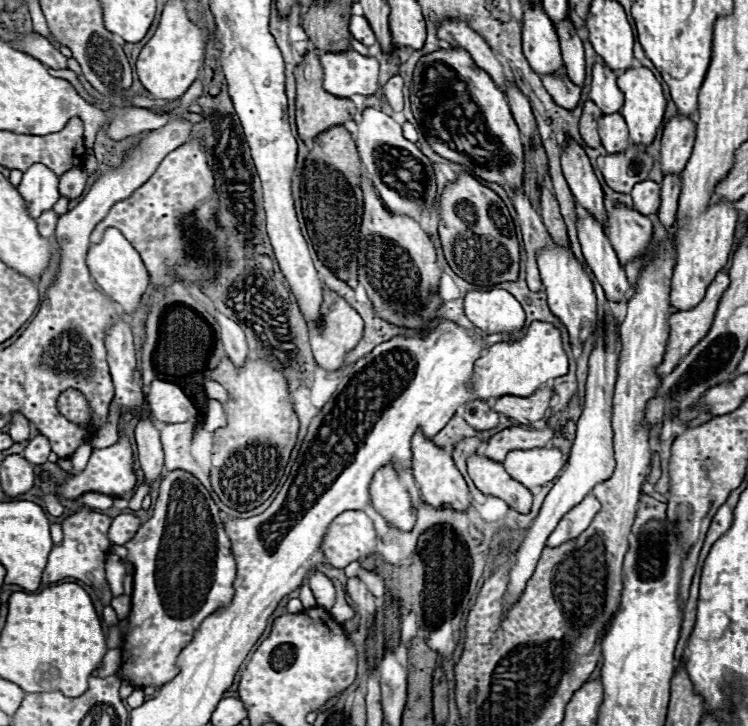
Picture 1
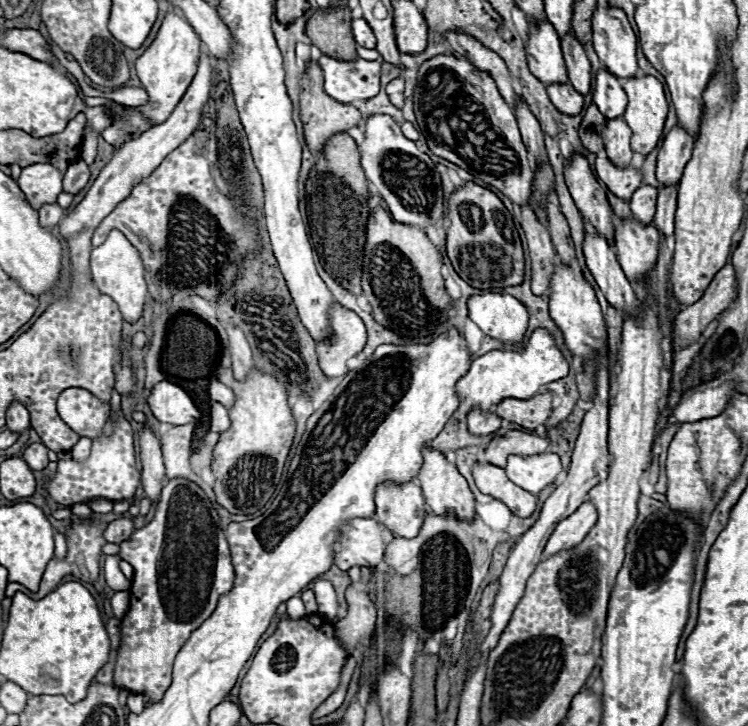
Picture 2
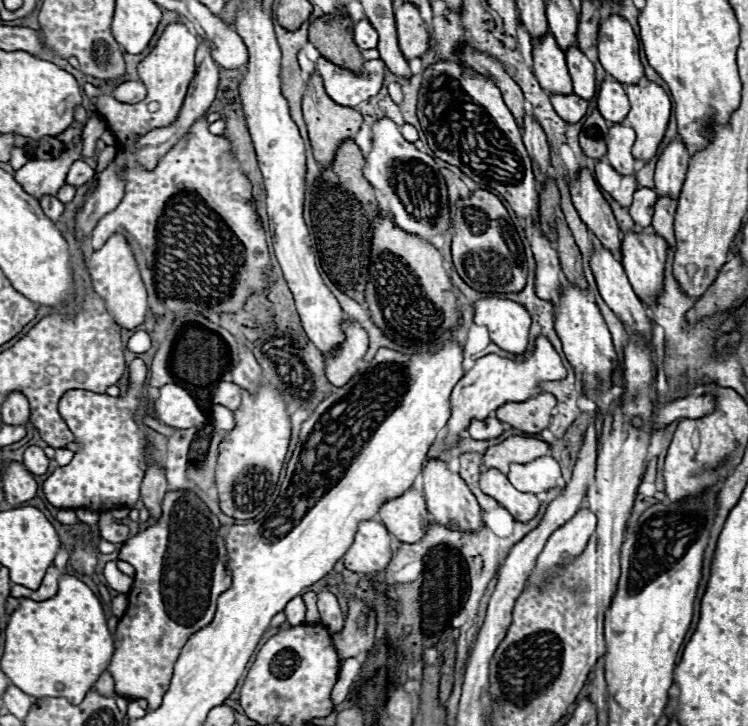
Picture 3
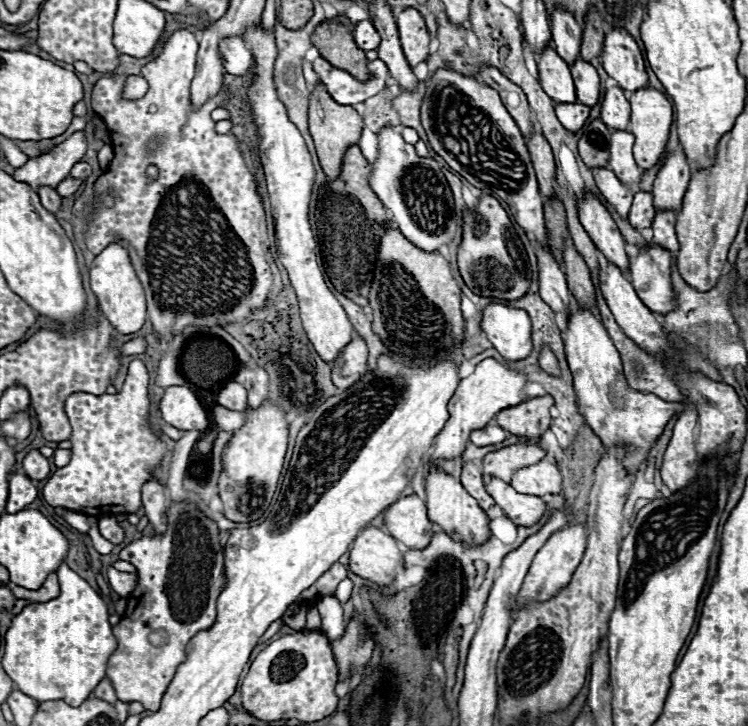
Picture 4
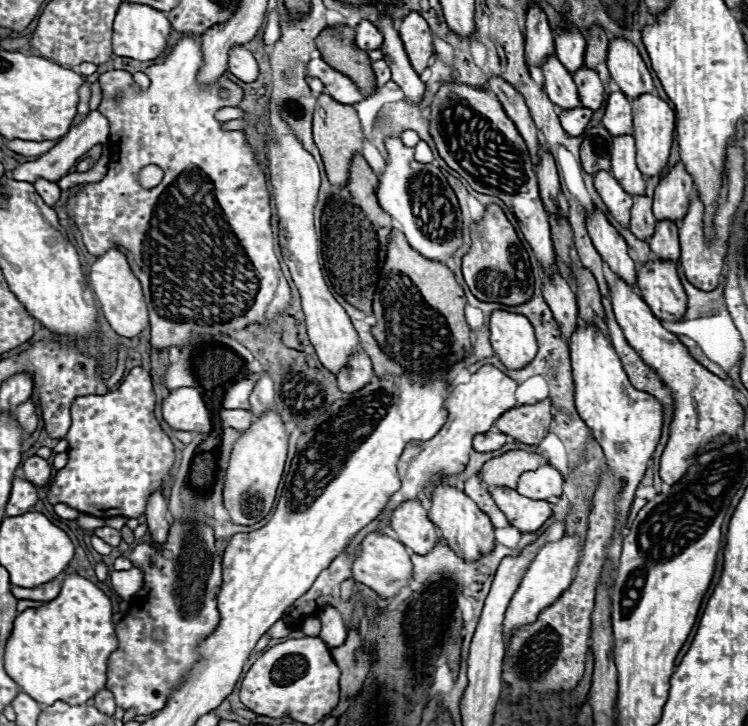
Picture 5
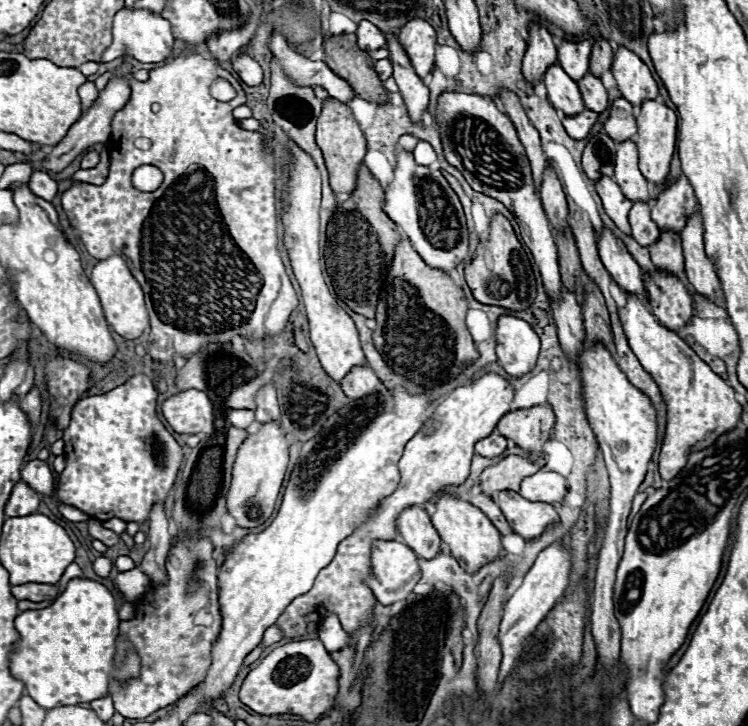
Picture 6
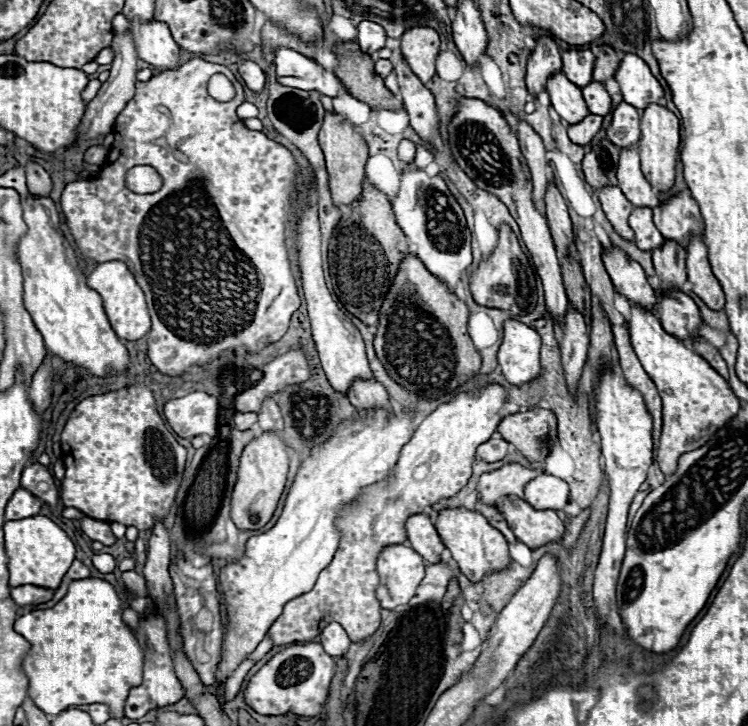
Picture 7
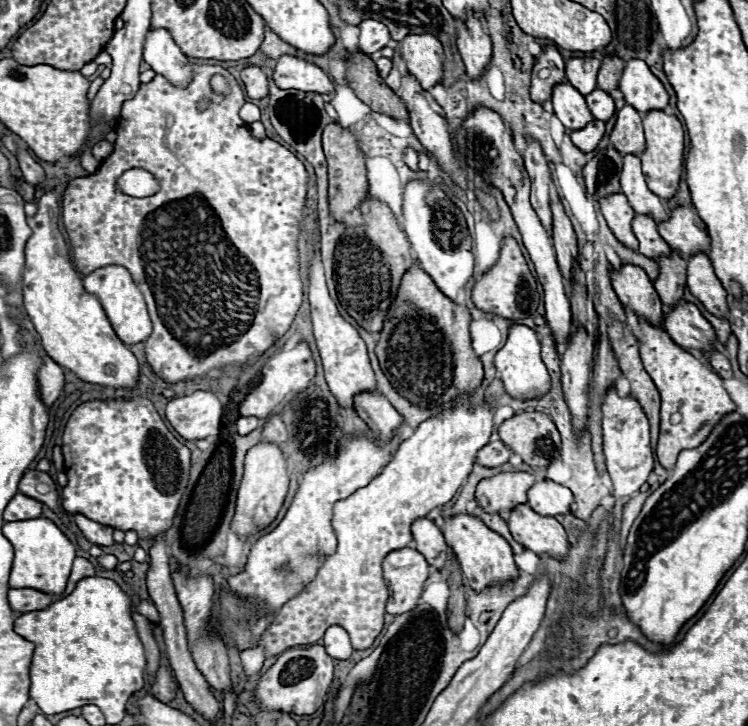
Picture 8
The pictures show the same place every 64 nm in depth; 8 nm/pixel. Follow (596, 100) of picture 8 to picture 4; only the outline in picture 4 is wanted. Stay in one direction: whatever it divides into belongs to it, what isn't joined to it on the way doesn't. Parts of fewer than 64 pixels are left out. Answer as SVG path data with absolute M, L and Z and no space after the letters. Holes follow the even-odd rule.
M578 58L572 66L572 76L576 84L576 98L584 106L596 106L600 100L600 78L592 64Z

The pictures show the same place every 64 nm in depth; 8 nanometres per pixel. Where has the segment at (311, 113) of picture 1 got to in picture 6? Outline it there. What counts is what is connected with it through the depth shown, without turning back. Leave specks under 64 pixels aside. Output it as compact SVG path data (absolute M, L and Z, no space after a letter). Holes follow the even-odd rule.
M332 98L328 102L324 102L322 114L318 118L316 142L318 142L320 150L324 152L326 168L330 172L330 186L332 186L334 194L352 194L356 190L356 182L358 182L358 168L366 156L366 140L364 140L360 126L352 118L352 112L344 104L340 104Z

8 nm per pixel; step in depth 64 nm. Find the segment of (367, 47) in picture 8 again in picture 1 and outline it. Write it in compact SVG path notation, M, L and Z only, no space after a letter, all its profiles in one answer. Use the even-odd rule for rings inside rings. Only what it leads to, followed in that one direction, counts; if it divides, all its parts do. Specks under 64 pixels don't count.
M352 16L352 18L350 18L350 32L352 32L352 36L354 36L358 42L362 42L364 46L372 46L372 44L376 42L370 24L368 24L366 18L362 18L362 16Z

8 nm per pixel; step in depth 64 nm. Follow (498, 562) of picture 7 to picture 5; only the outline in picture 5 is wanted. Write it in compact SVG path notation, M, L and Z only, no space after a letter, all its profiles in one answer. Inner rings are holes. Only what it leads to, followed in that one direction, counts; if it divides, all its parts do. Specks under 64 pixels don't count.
M438 482L434 492L432 492L432 510L428 512L430 520L440 528L442 538L448 542L448 546L468 562L478 560L484 554L490 554L496 546L494 538L494 526L490 518L458 488L448 486L446 482Z

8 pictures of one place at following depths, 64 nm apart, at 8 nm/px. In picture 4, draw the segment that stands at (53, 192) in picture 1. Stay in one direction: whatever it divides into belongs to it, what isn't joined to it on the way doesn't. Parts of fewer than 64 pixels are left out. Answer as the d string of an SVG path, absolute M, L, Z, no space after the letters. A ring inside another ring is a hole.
M96 116L100 126L90 124L90 134L86 130L74 132L68 140L54 146L48 154L42 154L38 158L30 158L24 166L16 168L14 178L18 182L30 184L32 190L38 190L38 186L58 186L64 178L68 178L72 166L82 160L92 140L104 140L106 126L100 116Z

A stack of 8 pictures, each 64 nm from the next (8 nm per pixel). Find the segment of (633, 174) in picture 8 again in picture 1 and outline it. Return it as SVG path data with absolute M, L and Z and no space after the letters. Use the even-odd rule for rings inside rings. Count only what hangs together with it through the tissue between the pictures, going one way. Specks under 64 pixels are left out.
M608 114L598 120L598 132L602 146L608 154L620 154L628 150L628 128L620 114Z

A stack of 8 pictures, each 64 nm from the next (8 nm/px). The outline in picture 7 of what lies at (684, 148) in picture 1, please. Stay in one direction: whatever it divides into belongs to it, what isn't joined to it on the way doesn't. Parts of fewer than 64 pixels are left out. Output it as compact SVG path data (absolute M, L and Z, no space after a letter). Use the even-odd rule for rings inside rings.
M688 190L654 208L654 224L666 240L688 244L692 236L704 236L700 208Z

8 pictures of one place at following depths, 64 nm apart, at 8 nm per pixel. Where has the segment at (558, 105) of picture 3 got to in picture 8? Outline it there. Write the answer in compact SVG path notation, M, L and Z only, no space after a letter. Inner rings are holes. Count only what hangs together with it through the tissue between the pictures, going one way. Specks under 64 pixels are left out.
M592 120L586 128L574 130L574 132L570 134L570 138L572 138L572 142L576 144L576 148L580 148L582 152L594 152L594 150L598 148L600 140L604 138L604 132L606 132L604 122Z

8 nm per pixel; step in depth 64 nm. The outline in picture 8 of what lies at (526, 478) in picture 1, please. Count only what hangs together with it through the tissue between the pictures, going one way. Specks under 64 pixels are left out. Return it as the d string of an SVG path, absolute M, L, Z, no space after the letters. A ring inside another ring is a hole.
M552 480L536 482L528 490L528 504L532 506L534 512L538 512L542 516L568 514L572 502L574 502L572 492L566 486L560 486Z

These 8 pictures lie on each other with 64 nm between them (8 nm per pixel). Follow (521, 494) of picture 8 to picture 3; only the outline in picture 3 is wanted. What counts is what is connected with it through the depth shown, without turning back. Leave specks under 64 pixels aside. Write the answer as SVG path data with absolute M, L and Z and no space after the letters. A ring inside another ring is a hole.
M512 436L508 440L504 440L502 444L488 448L482 462L484 462L486 470L496 468L502 474L508 474L512 462L526 464L526 462L532 462L546 454L548 454L546 442L542 442L538 438L528 438L528 436Z

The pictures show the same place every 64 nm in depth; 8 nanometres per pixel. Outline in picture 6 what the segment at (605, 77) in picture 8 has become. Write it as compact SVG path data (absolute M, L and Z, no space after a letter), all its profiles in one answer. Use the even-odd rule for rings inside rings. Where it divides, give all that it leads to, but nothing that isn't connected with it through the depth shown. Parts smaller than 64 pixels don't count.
M596 38L592 46L592 56L590 56L590 72L596 78L600 78L604 70L610 70L612 62L614 62L614 50L610 48L608 40Z

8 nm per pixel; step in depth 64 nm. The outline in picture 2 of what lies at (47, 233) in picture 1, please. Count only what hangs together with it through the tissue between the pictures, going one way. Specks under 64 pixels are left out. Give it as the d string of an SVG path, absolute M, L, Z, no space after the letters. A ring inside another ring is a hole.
M54 202L54 204L44 204L38 212L40 212L40 222L42 222L42 226L46 226L46 228L56 226L56 224L60 222L62 214L64 214L64 210L62 210L56 202Z

